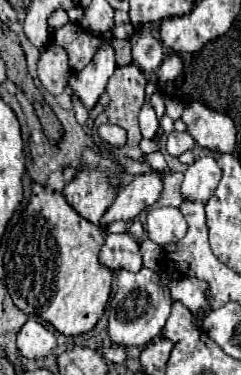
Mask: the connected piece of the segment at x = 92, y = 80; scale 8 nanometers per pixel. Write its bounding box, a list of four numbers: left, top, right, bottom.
[70,29,116,109]

